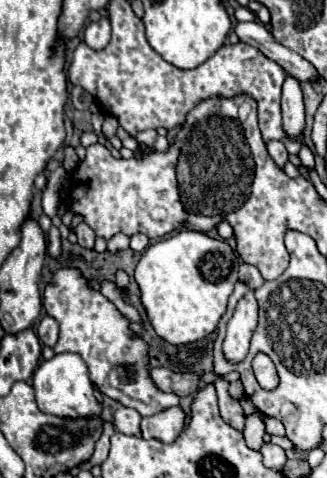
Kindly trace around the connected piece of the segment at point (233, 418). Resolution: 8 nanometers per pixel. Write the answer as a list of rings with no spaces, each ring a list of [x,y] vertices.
[[[218,377],[218,379],[214,381],[216,395],[218,395],[218,405],[220,405],[220,415],[222,415],[222,419],[224,419],[228,425],[232,425],[232,427],[238,429],[238,431],[244,431],[246,415],[244,415],[240,403],[230,397],[228,385],[230,385],[230,383],[228,383],[226,379],[222,379],[222,377]]]

